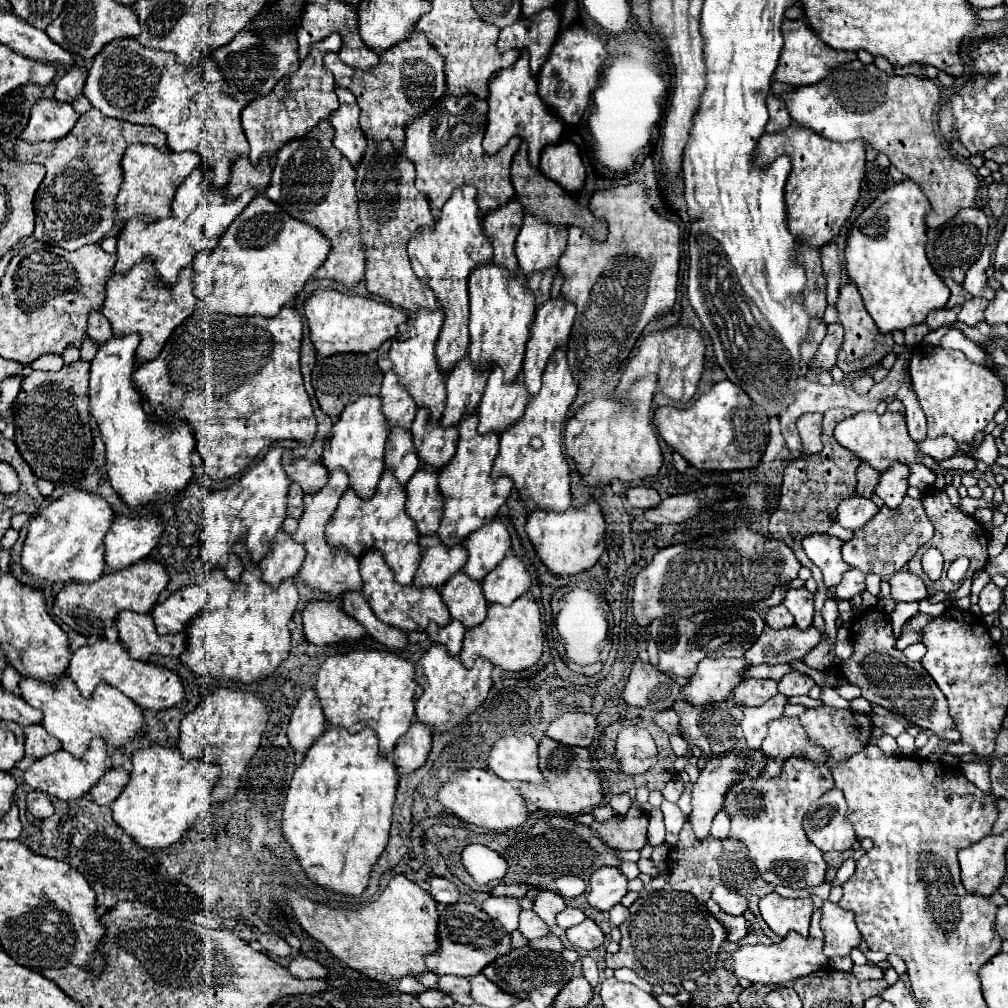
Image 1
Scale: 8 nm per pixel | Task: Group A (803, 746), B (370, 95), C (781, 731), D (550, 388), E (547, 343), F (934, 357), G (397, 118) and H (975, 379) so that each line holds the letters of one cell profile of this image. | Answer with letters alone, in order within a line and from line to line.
A C
B G
D
E
F H

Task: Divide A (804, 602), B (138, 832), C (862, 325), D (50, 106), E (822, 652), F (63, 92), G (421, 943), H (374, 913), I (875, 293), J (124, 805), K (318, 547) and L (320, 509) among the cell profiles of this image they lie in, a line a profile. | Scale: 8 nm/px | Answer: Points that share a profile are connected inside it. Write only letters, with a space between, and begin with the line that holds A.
A
B J
C
D
E
F
G H
I
K L

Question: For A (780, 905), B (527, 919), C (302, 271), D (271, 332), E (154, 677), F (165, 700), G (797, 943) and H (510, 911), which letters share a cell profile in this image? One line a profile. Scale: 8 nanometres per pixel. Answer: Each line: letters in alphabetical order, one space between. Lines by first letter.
A
B
C
D
E F
G
H

